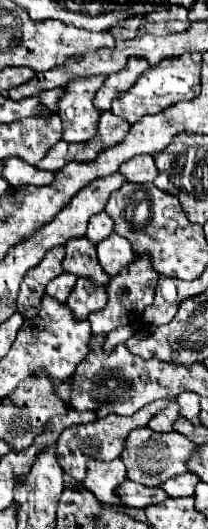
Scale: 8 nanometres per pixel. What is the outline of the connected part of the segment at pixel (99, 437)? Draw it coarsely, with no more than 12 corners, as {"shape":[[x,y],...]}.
{"shape":[[165,401],[131,417],[107,415],[73,425],[57,439],[57,461],[75,481],[89,459],[113,461],[125,439]]}

